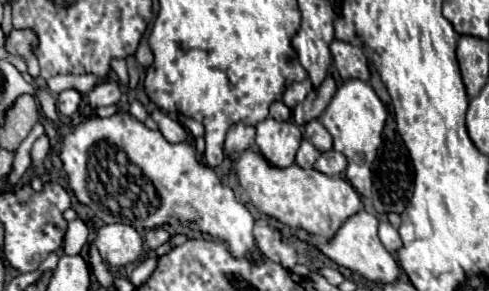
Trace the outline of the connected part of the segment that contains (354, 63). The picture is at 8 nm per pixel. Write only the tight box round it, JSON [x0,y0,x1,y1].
[331,39,369,81]

